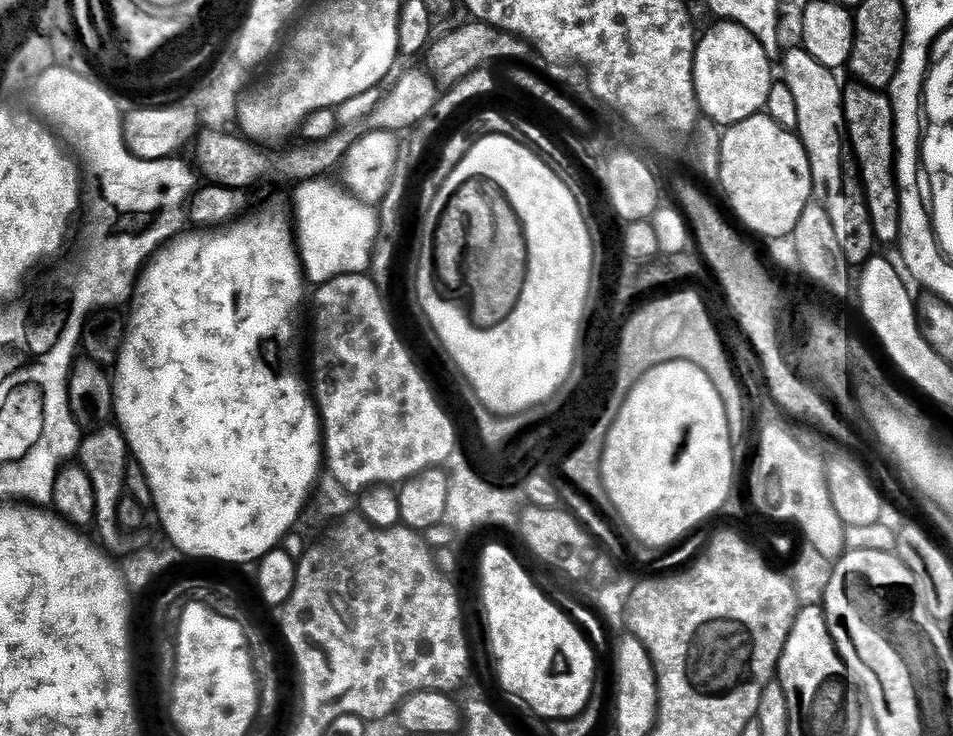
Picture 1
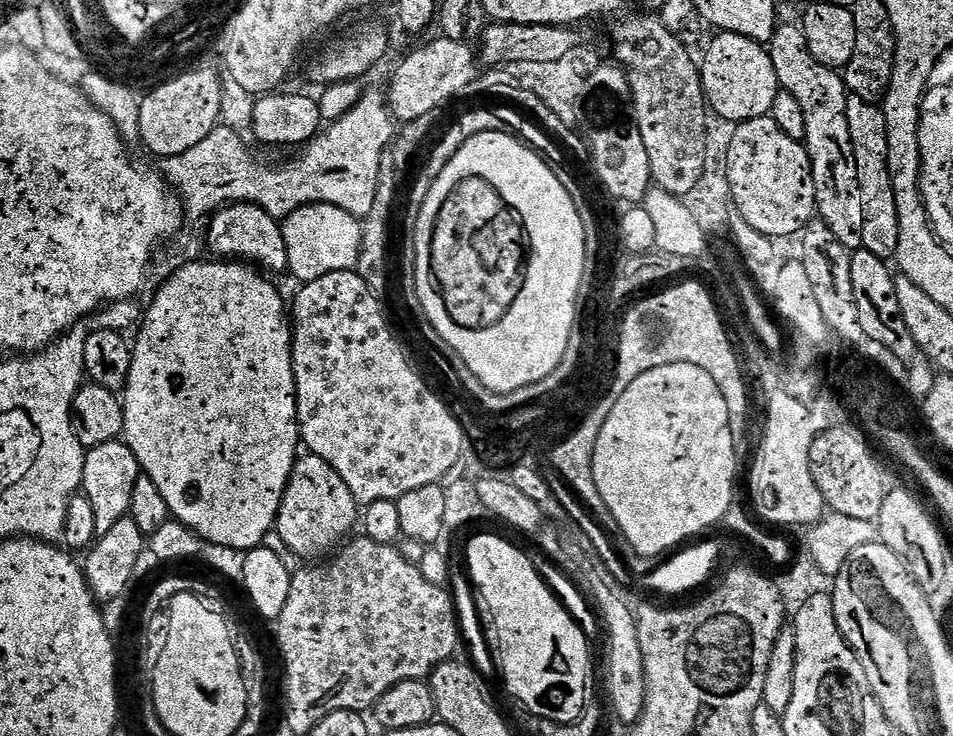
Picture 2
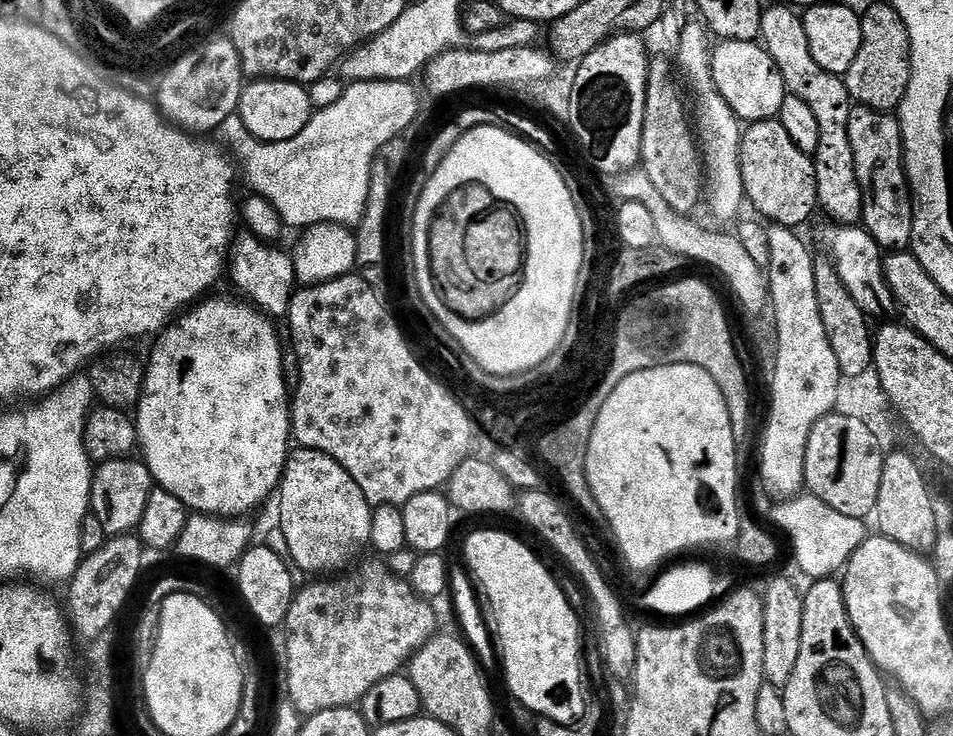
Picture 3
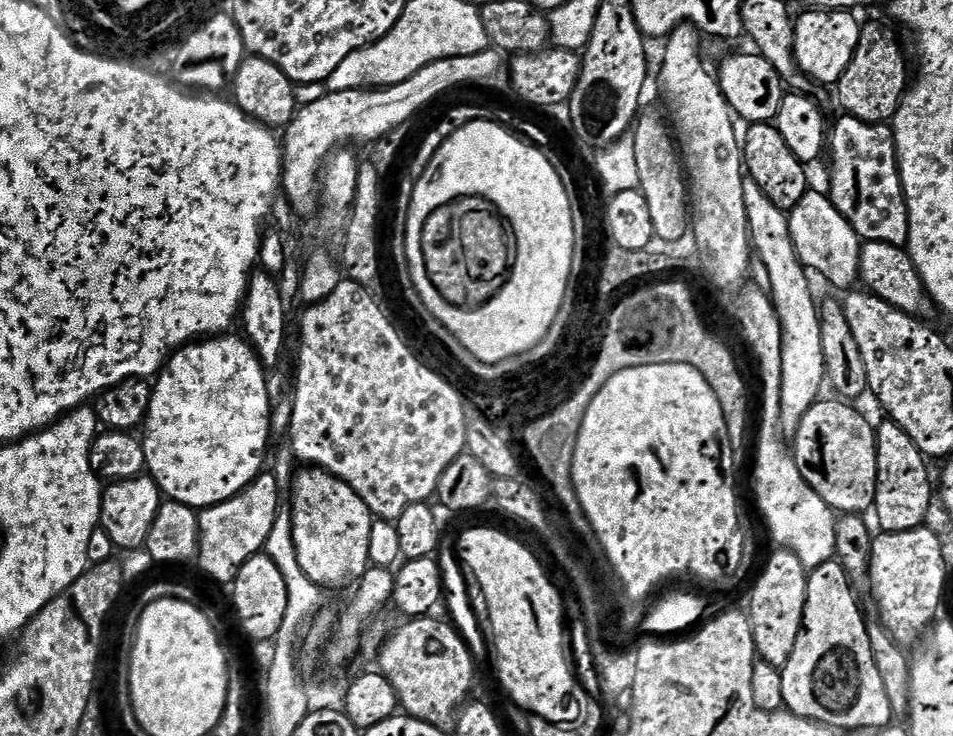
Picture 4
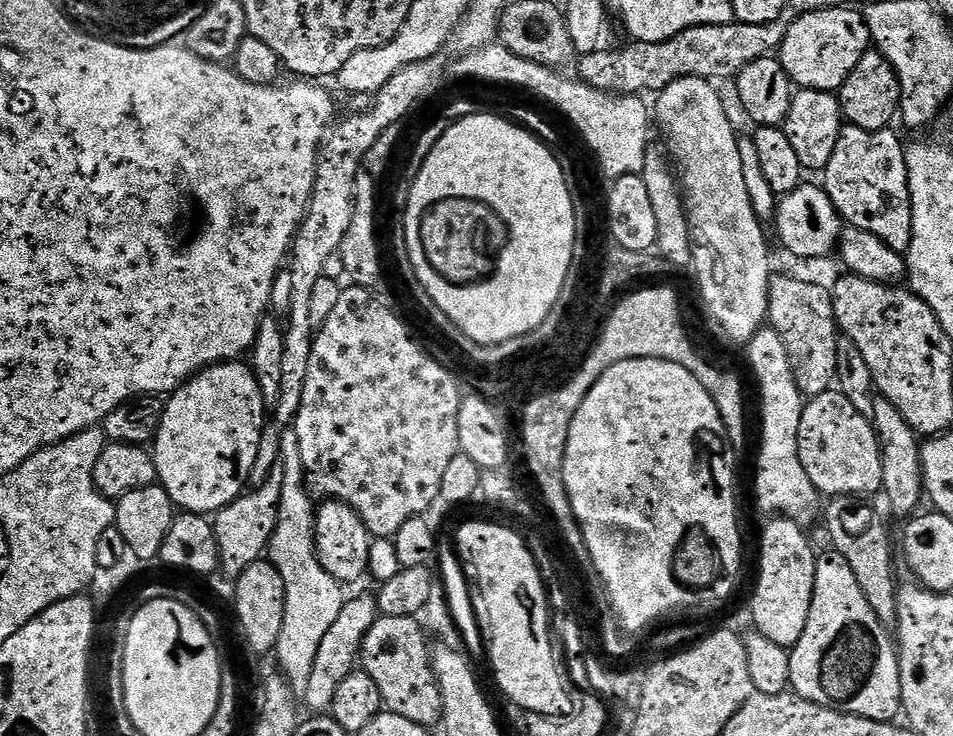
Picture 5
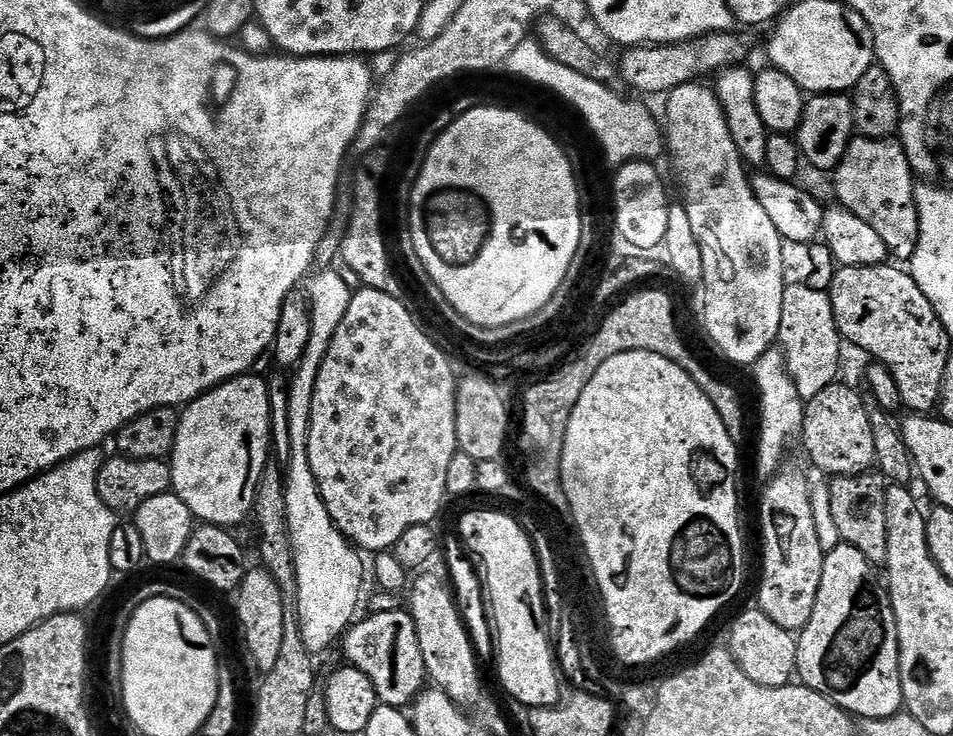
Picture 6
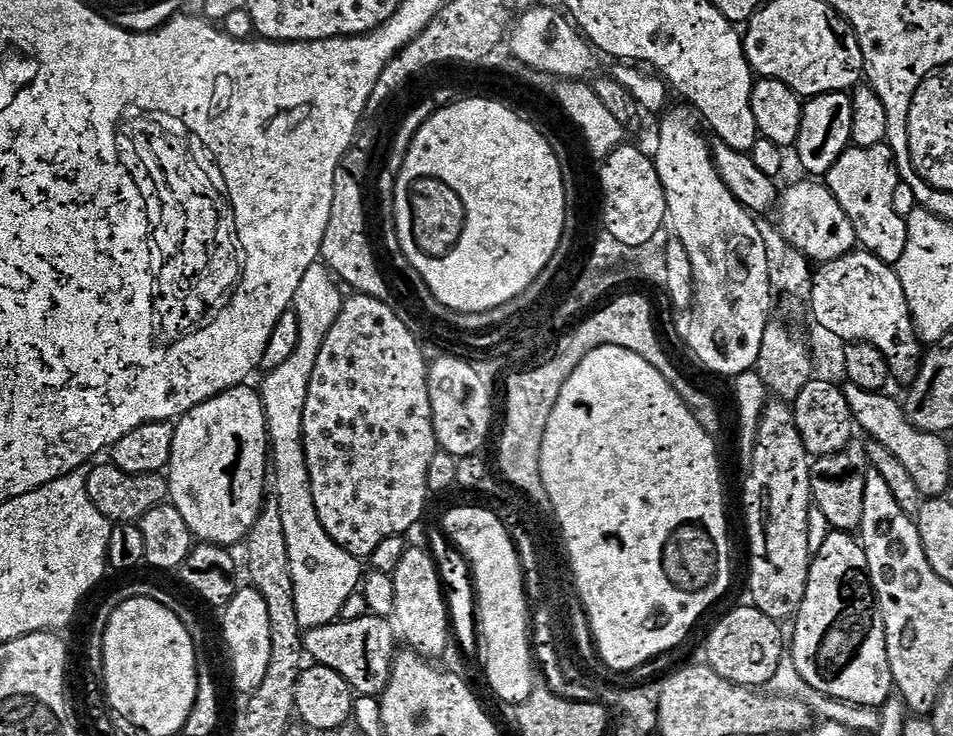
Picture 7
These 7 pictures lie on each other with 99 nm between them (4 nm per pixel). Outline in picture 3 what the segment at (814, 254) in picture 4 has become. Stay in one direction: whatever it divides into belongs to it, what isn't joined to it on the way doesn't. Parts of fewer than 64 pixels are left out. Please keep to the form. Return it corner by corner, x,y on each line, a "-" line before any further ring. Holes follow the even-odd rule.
833,223
821,234
824,243
823,251
836,266
838,278
849,291
854,300
868,318
892,318
897,315
896,299
892,297
890,286
884,277
884,256
882,250
874,242
874,238
862,226

